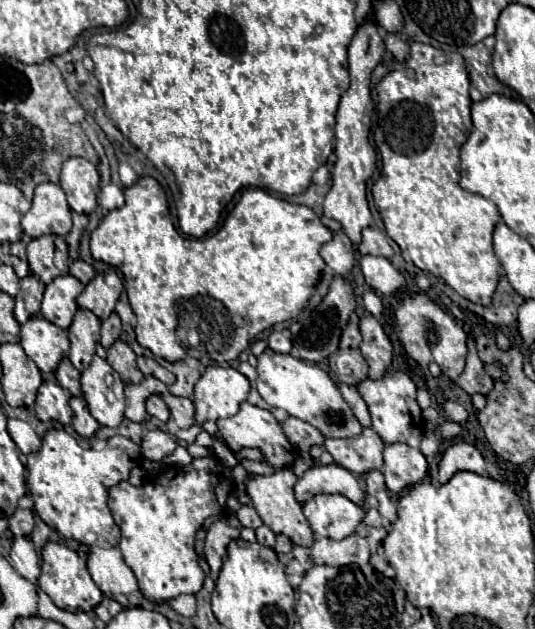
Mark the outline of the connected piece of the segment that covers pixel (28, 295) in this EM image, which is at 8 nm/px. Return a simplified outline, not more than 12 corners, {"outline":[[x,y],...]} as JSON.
{"outline":[[28,274],[16,294],[16,320],[40,312],[44,284]]}

